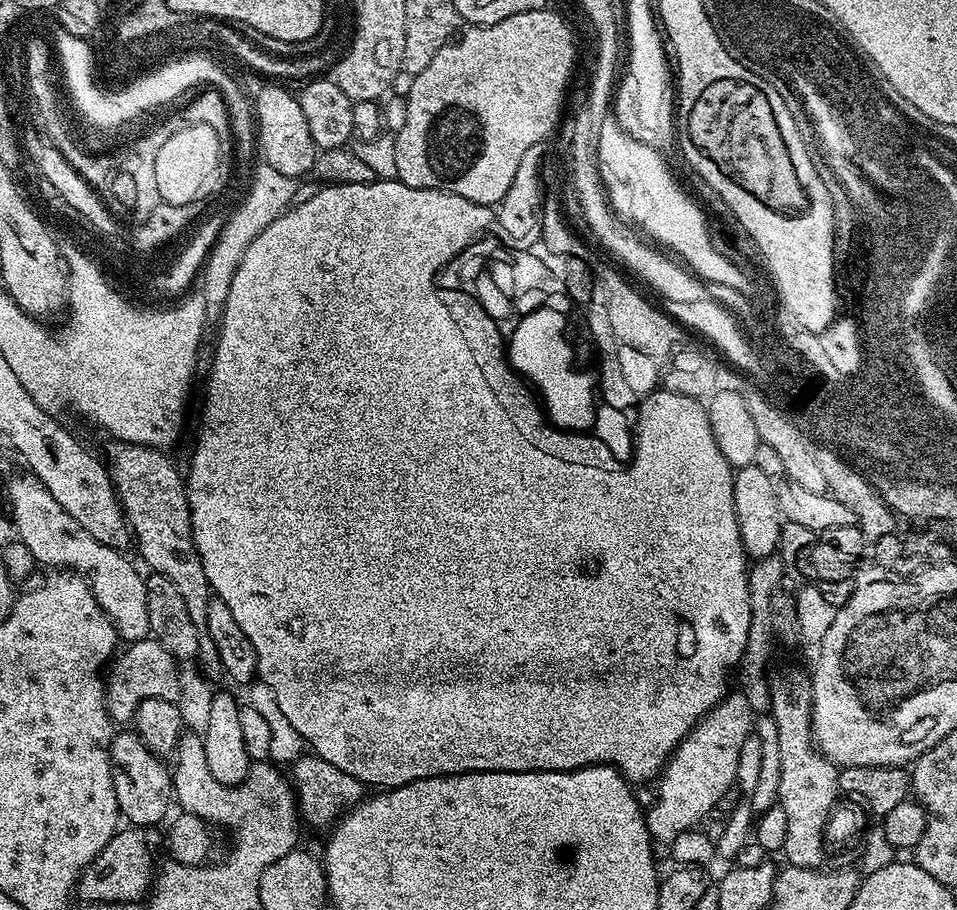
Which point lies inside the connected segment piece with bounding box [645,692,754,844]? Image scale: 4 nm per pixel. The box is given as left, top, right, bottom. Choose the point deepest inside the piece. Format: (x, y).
(699, 773)

